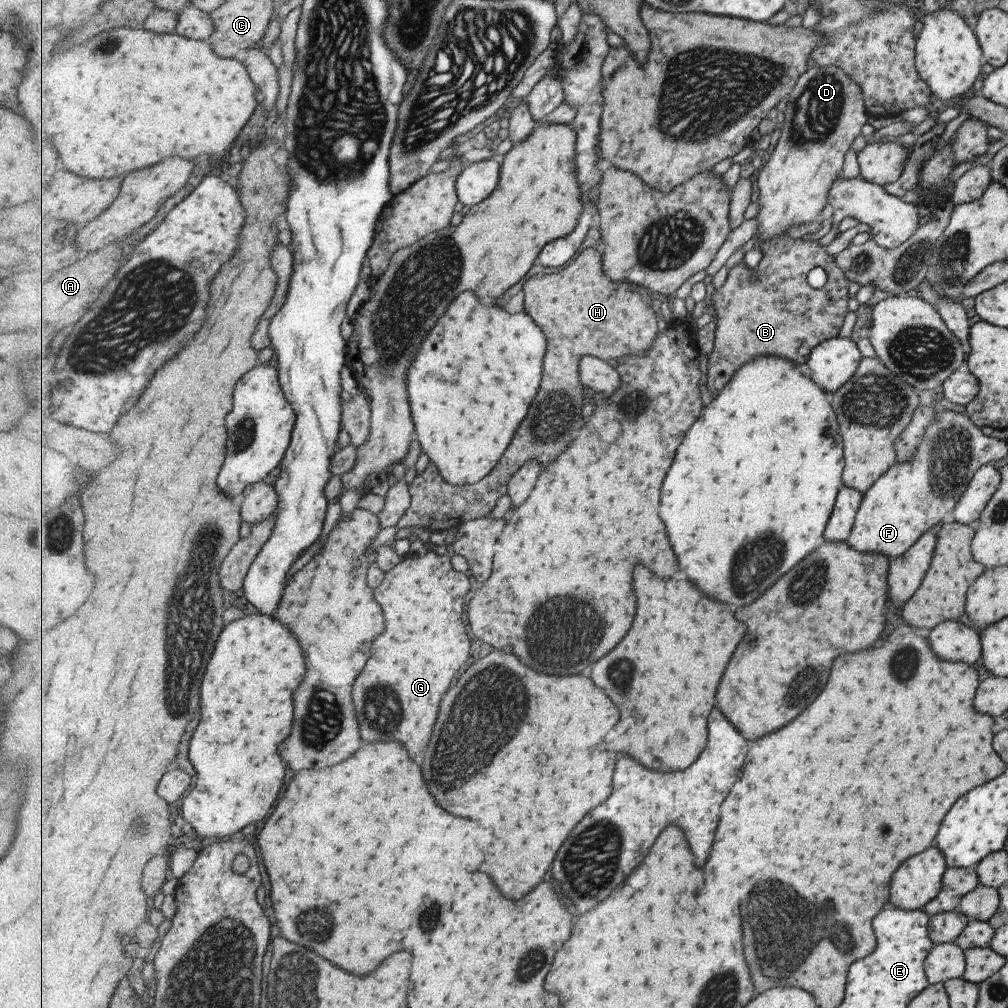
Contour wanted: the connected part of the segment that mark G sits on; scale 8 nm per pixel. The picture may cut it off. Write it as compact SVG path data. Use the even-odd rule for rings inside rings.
M432 551L424 556L411 554L398 566L386 569L375 596L387 612L387 632L375 640L375 652L371 652L367 668L355 682L355 712L359 712L359 724L363 724L363 742L403 742L421 764L423 752L431 742L441 700L449 692L465 658L471 654L471 638L463 620L463 608L473 585L472 579L467 572L457 572L449 556L439 556Z

